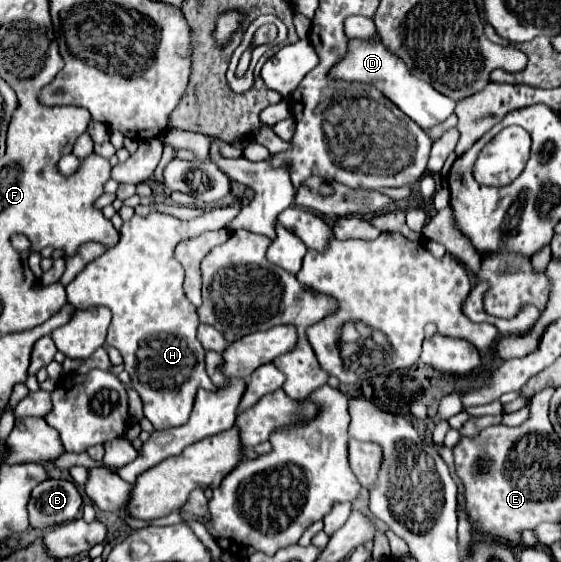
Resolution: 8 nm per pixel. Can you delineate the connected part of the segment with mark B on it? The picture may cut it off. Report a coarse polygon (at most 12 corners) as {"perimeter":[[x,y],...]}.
{"perimeter":[[45,480],[29,500],[33,528],[75,520],[81,494],[69,480]]}

